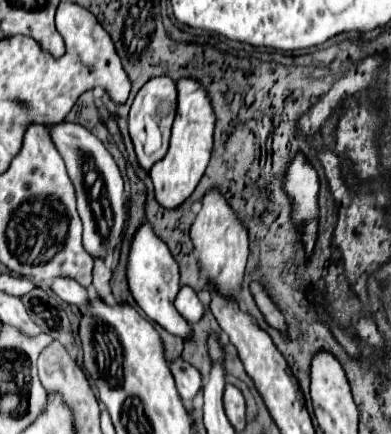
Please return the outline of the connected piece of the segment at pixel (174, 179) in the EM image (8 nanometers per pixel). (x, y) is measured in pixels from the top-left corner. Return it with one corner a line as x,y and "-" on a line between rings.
180,79
178,87
178,109
172,125
170,149
164,159
154,163
150,169
150,179
154,185
154,197
162,207
180,207
196,189
204,175
204,169
212,151
212,131
214,131
214,111
206,91
194,79

